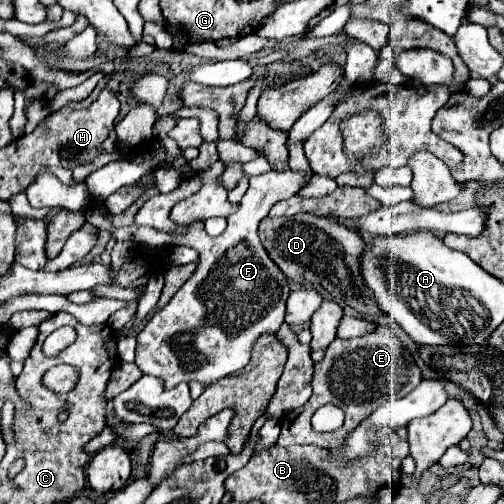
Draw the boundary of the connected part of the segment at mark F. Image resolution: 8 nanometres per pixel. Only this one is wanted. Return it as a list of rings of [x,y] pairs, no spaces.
[[[292,170],[252,176],[240,210],[228,216],[228,228],[220,236],[212,238],[204,232],[204,224],[192,224],[182,242],[198,250],[200,262],[170,302],[152,312],[138,334],[134,362],[144,374],[160,378],[166,390],[194,380],[206,388],[244,368],[254,342],[262,334],[276,334],[280,330],[290,286],[288,278],[266,254],[256,230],[276,202],[294,196],[304,184],[304,174]]]

